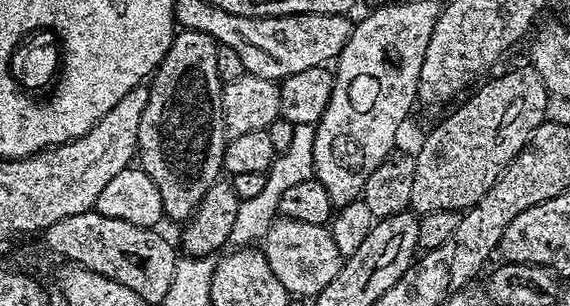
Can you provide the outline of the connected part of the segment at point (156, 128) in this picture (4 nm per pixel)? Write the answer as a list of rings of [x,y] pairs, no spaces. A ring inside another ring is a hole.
[[[177,31],[170,50],[166,50],[162,62],[152,73],[147,90],[146,110],[142,110],[142,126],[138,126],[138,164],[154,178],[154,186],[158,186],[162,194],[165,217],[169,221],[184,222],[196,211],[206,190],[221,179],[224,166],[224,85],[218,78],[218,45],[214,37],[201,32]]]

